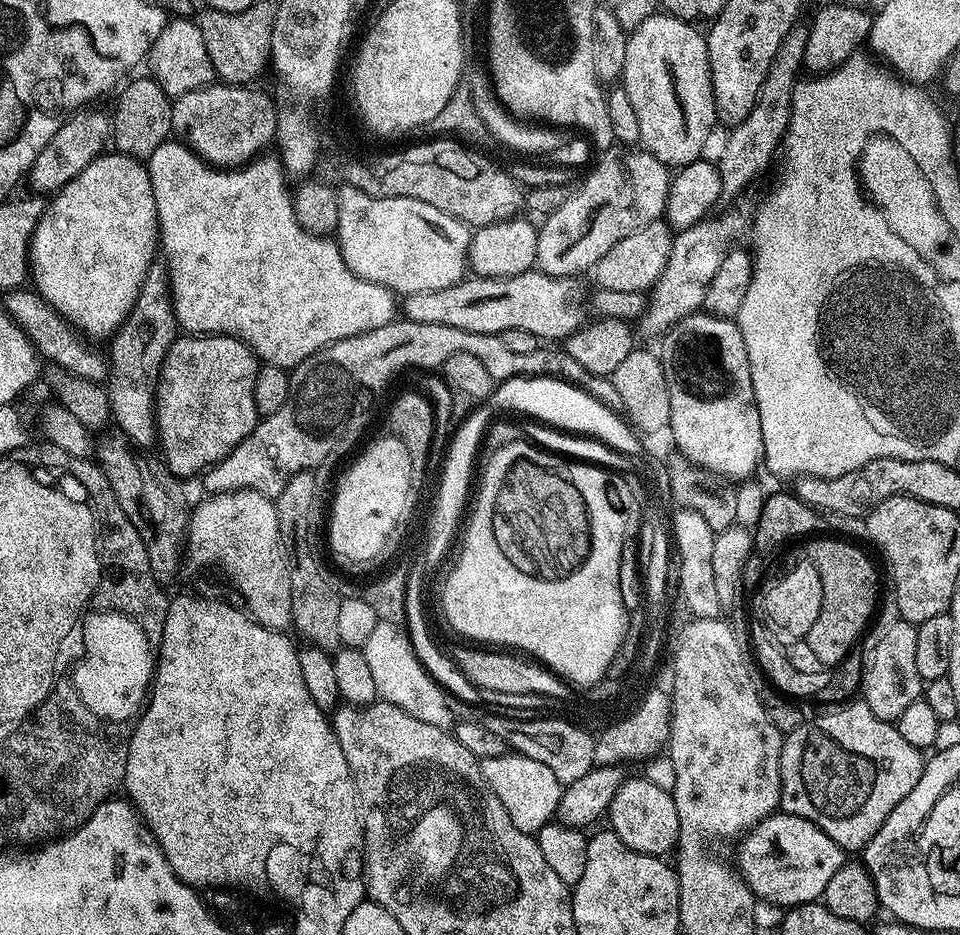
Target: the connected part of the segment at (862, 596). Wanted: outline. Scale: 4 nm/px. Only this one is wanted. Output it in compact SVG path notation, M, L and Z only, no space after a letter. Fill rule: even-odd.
M820 538L807 541L806 556L818 570L818 578L822 578L822 611L818 613L814 626L810 626L810 634L806 639L820 662L835 666L842 663L861 643L869 627L867 624L872 620L872 611L876 608L880 580L876 577L871 558L858 545L848 540L816 539Z

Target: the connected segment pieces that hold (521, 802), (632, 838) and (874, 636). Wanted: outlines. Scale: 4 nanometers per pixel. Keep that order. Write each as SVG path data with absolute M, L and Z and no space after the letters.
M509 754L498 758L486 758L480 761L480 773L484 785L502 802L506 814L510 814L510 822L518 826L518 830L535 834L542 826L553 823L560 805L562 785L554 778L554 770L550 766L542 766L542 762L534 762L534 758L519 754Z
M644 774L621 782L608 807L606 820L612 823L609 824L611 831L616 832L630 850L638 850L638 854L667 857L667 852L677 847L680 838L678 806L674 806L671 791L650 782Z
M893 618L885 628L869 631L859 649L862 658L859 695L875 716L889 722L895 722L910 707L910 702L921 699L924 691L926 681L918 674L916 629L917 625Z

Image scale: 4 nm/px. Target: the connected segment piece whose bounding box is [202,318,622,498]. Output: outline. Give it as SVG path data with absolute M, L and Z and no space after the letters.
M394 318L386 326L378 326L369 332L360 332L357 336L342 338L338 342L320 348L310 358L297 364L288 372L290 394L286 402L282 402L282 410L274 410L274 414L263 417L239 446L226 458L212 465L203 473L204 492L215 494L217 492L236 492L239 488L252 488L258 494L275 498L282 494L286 482L294 478L299 472L319 469L319 464L335 450L340 439L347 432L352 432L368 416L376 395L399 374L403 368L436 368L443 369L446 358L453 354L474 354L490 370L490 378L497 382L518 378L519 376L552 376L575 387L582 389L586 394L592 395L600 403L604 403L610 410L619 413L622 409L622 398L618 398L618 390L614 390L611 379L607 376L595 376L590 370L580 365L575 358L570 358L556 346L541 346L530 354L517 354L508 349L499 334L494 332L475 332L474 330L458 330L454 326L438 326L430 322L414 322L403 318Z

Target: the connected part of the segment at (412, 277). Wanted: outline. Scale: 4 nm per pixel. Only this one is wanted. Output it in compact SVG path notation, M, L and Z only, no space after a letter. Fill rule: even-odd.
M368 195L368 204L364 204L364 200L352 200L352 204L344 204L344 212L356 212L356 216L352 216L352 224L344 228L344 240L336 241L343 261L358 278L381 284L396 294L442 290L465 279L472 232L468 225L456 220L452 215L445 214L418 199L397 196L374 198L372 195Z

